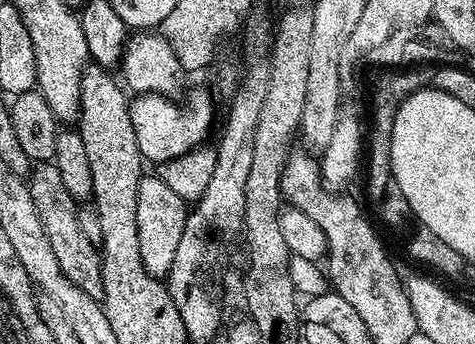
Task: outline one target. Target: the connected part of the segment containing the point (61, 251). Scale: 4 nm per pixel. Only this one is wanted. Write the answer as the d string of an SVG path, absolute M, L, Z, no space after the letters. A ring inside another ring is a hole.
M53 161L37 163L28 175L28 185L32 196L32 205L36 208L36 216L40 216L40 225L43 226L44 233L48 236L48 241L52 243L52 252L56 255L56 260L64 271L64 276L68 276L68 280L72 280L72 284L86 292L88 296L101 299L102 256L99 247L89 241L80 228L77 219L77 212L80 206L72 196L68 196L68 188L64 188L64 179L60 176L60 168L56 168Z

